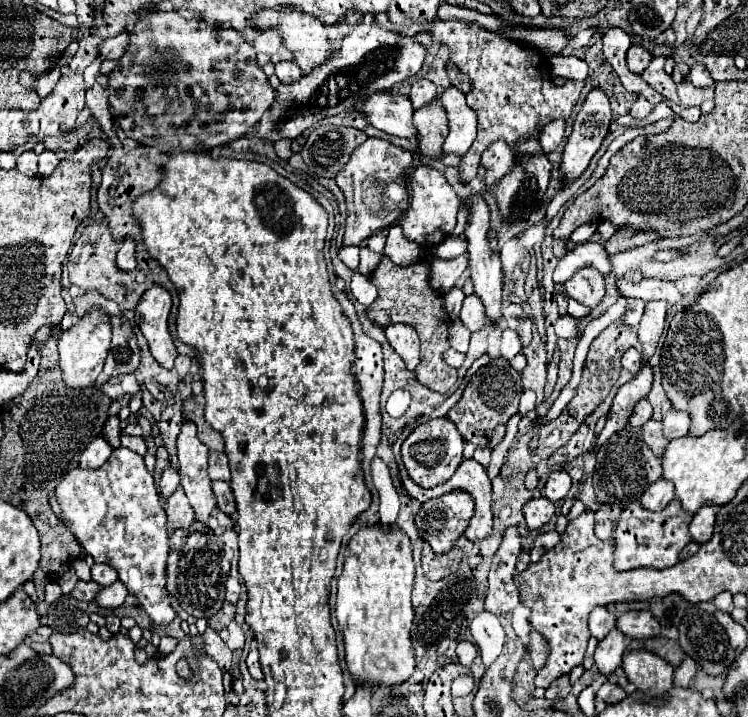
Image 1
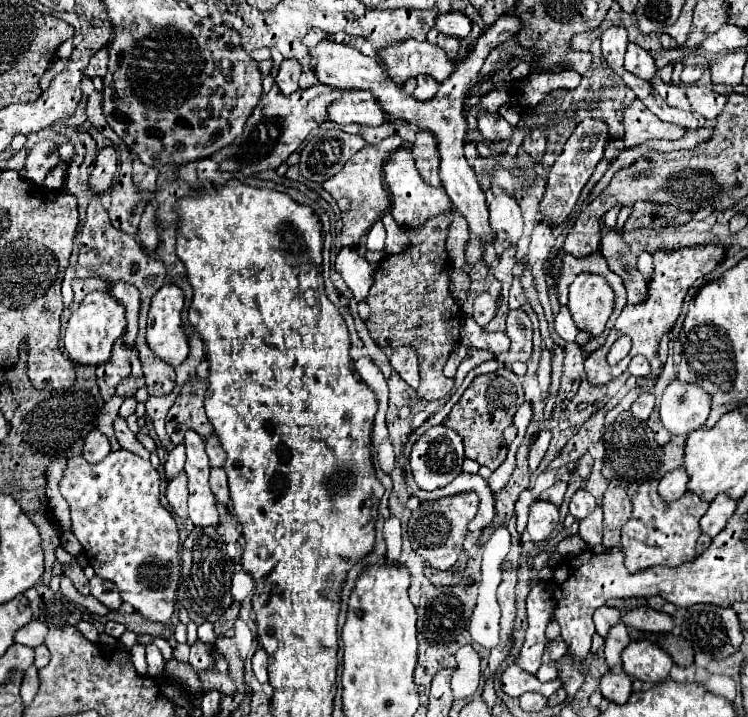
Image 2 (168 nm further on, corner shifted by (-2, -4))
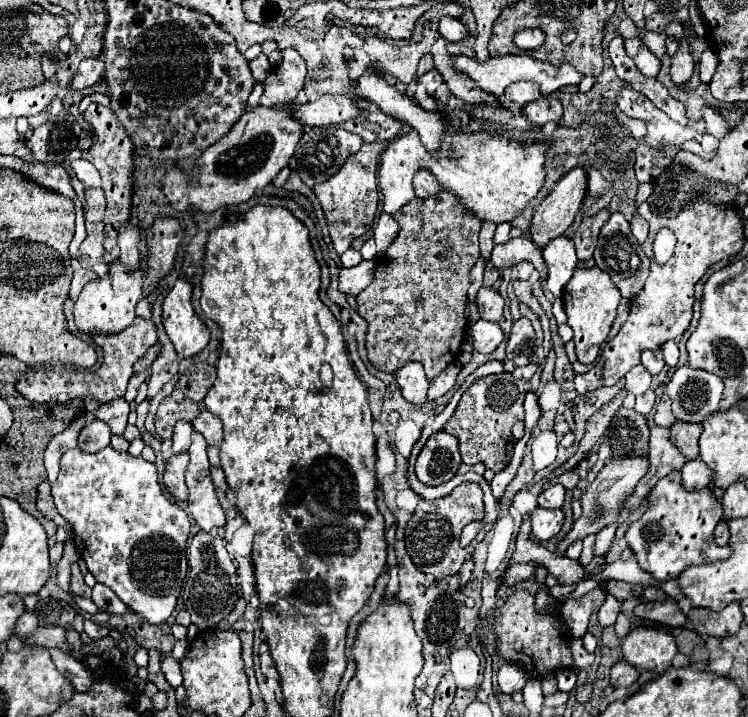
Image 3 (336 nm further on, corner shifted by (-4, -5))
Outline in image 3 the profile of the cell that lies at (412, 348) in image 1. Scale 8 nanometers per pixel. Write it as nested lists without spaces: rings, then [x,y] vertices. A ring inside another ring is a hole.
[[[406,362],[396,374],[396,382],[402,390],[402,396],[412,404],[424,404],[428,392],[428,380],[420,362]]]

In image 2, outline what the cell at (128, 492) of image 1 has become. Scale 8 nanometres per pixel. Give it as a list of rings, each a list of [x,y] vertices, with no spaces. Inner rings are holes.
[[[124,449],[112,451],[100,463],[88,463],[84,457],[72,457],[60,481],[60,493],[70,505],[72,533],[80,541],[96,575],[112,581],[118,587],[122,601],[130,603],[142,617],[158,623],[170,621],[180,579],[180,535],[174,517],[160,505],[160,477],[152,463]]]

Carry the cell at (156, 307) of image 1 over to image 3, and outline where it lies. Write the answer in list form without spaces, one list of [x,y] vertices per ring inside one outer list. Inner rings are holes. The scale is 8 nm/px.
[[[176,280],[162,302],[162,324],[180,358],[198,354],[210,340],[208,328],[194,314],[190,298],[192,286],[186,280]]]

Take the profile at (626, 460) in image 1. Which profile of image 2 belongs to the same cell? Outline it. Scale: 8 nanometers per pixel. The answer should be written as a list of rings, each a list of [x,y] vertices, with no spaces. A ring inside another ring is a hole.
[[[630,411],[620,413],[612,423],[604,427],[602,435],[606,443],[606,455],[604,455],[604,467],[602,473],[616,485],[642,485],[650,479],[662,479],[664,473],[676,469],[682,465],[682,453],[686,445],[686,435],[672,435],[670,443],[658,445],[654,439],[654,431],[648,429],[646,421],[638,421]]]

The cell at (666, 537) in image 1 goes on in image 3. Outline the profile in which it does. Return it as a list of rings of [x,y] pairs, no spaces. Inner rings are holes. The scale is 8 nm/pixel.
[[[672,472],[660,478],[650,490],[644,514],[626,530],[626,542],[644,572],[650,572],[656,580],[674,580],[692,564],[708,564],[728,558],[728,546],[714,544],[714,528],[720,520],[720,500],[716,494],[712,494],[710,488],[686,492],[680,486],[680,474]]]

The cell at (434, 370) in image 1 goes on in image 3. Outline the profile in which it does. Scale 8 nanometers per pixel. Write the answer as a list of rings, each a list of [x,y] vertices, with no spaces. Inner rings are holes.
[[[442,190],[438,196],[420,200],[414,198],[408,206],[400,208],[394,214],[394,220],[400,226],[396,242],[378,258],[374,282],[356,296],[358,314],[368,322],[366,350],[372,366],[384,372],[396,372],[404,362],[416,360],[424,366],[428,380],[434,380],[452,360],[456,360],[458,350],[464,342],[466,330],[466,290],[470,286],[468,272],[480,256],[478,250],[478,232],[480,218],[468,210],[456,194]]]

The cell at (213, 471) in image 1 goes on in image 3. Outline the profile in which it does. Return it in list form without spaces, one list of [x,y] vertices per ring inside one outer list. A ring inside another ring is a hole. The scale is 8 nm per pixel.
[[[202,410],[200,418],[192,422],[194,430],[200,432],[210,446],[220,446],[222,444],[222,422],[216,420],[208,410]]]

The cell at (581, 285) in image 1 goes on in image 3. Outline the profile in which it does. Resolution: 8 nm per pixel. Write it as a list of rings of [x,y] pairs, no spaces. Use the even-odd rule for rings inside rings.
[[[578,268],[574,270],[574,276],[570,282],[564,286],[562,292],[562,302],[566,306],[568,314],[568,326],[574,330],[574,344],[576,344],[576,354],[582,364],[592,364],[598,354],[600,346],[608,338],[610,326],[616,318],[616,308],[620,302],[620,290],[616,290],[612,278],[604,274],[600,268]]]

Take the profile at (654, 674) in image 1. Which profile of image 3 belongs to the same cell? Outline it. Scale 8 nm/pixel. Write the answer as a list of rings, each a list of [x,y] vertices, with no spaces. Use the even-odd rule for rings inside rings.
[[[638,626],[622,640],[624,660],[638,670],[650,670],[664,674],[672,666],[672,658],[678,654],[676,642],[664,630]]]

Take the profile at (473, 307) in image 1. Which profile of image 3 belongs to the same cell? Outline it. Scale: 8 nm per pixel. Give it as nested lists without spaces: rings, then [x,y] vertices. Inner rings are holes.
[[[480,288],[476,302],[478,302],[478,312],[480,312],[482,320],[500,322],[502,310],[504,310],[504,300],[494,288]]]

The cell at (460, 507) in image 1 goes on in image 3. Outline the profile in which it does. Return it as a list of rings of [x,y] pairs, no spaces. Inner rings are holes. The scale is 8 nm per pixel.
[[[476,482],[460,484],[452,494],[444,496],[442,500],[420,500],[416,512],[408,520],[406,526],[406,550],[412,562],[424,574],[432,574],[434,578],[446,578],[460,570],[464,560],[468,560],[474,552],[476,544],[462,546],[460,532],[468,522],[482,520],[484,504],[482,504],[482,488]]]

